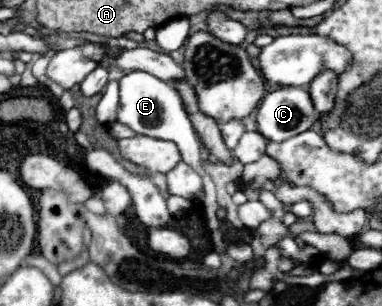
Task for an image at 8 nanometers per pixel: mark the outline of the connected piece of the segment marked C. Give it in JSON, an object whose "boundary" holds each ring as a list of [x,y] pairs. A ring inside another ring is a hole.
{"boundary":[[[278,87],[264,95],[258,107],[258,133],[268,141],[286,141],[308,131],[318,119],[310,93],[302,87]]]}

